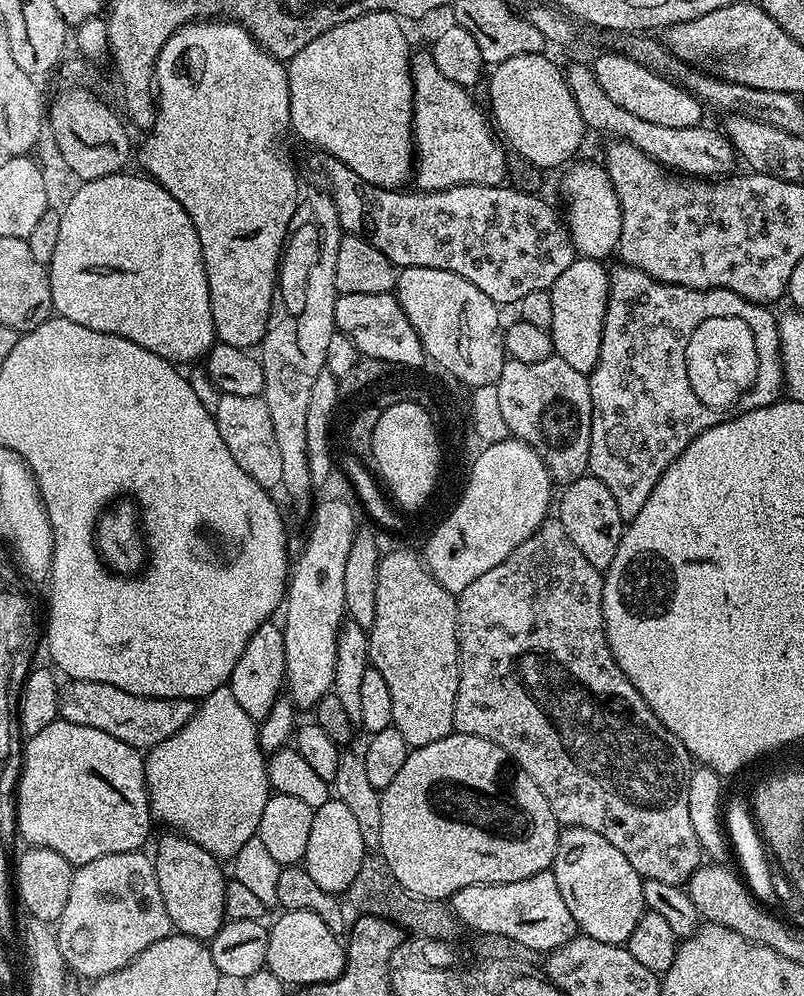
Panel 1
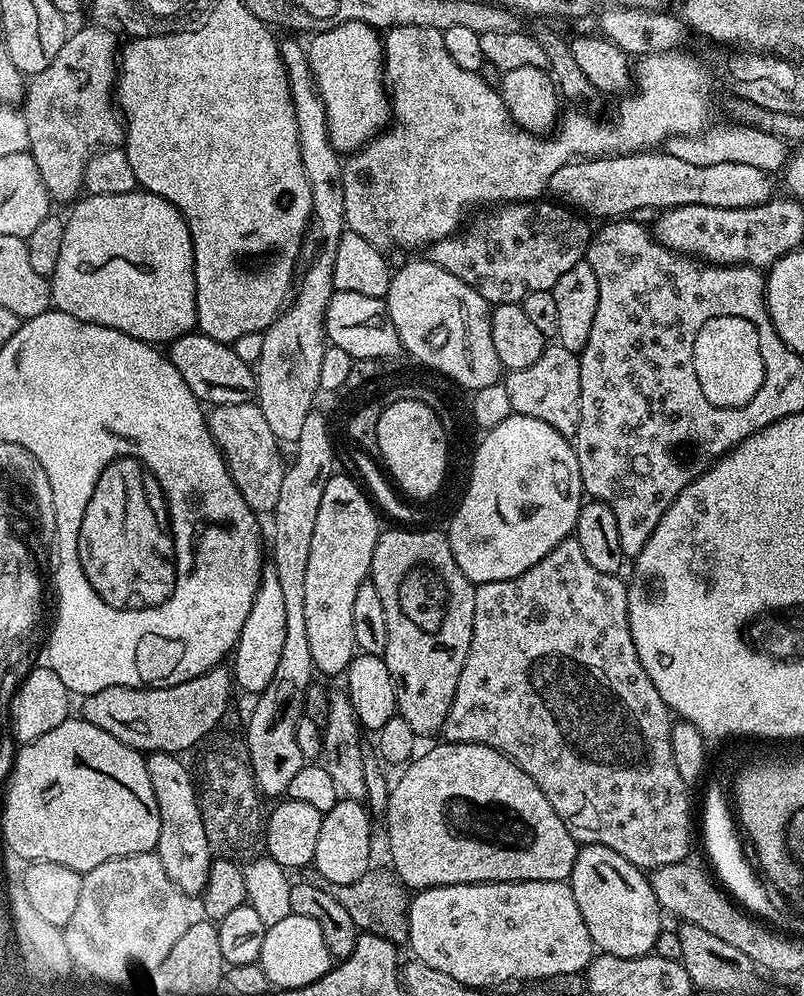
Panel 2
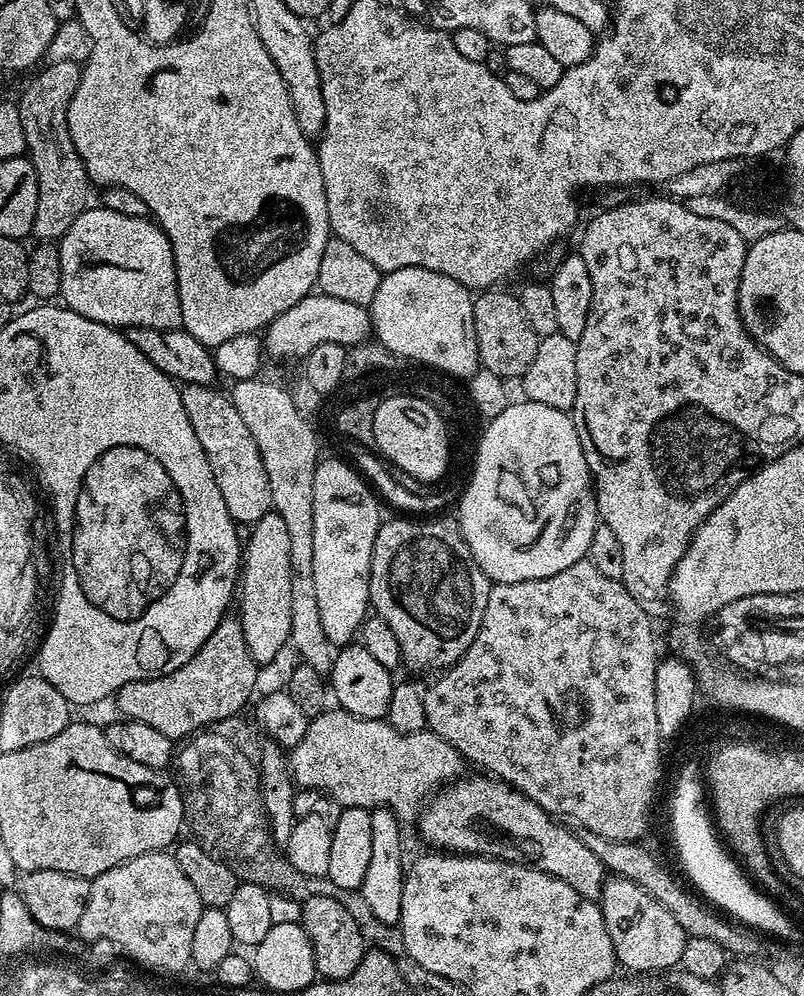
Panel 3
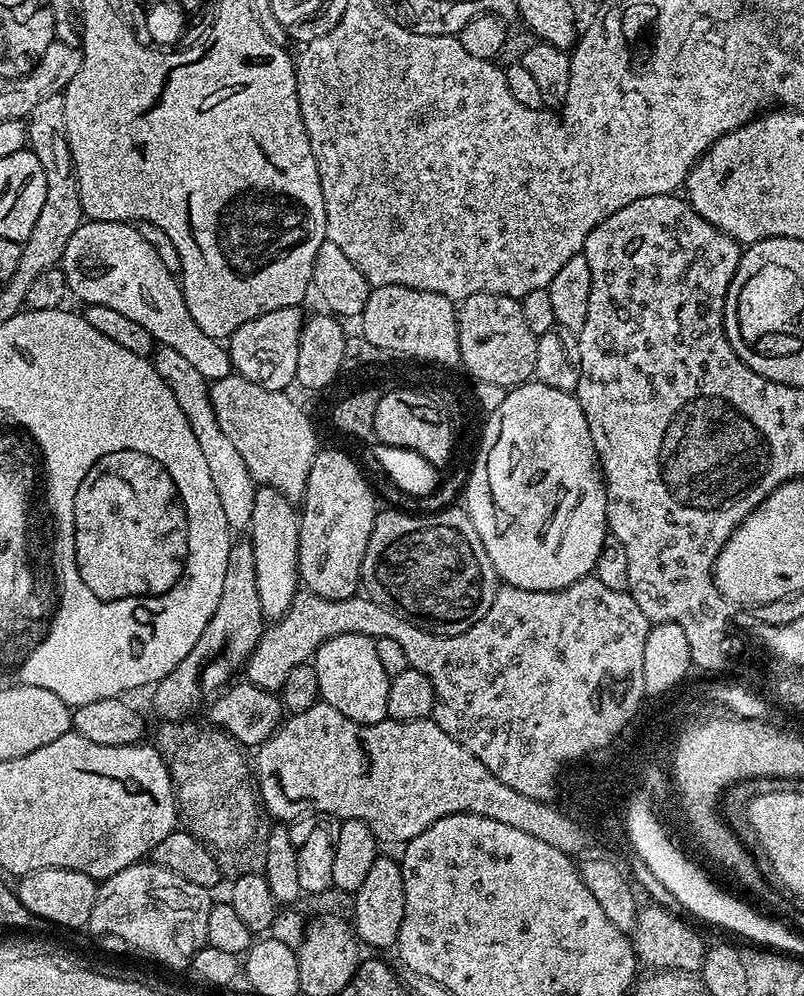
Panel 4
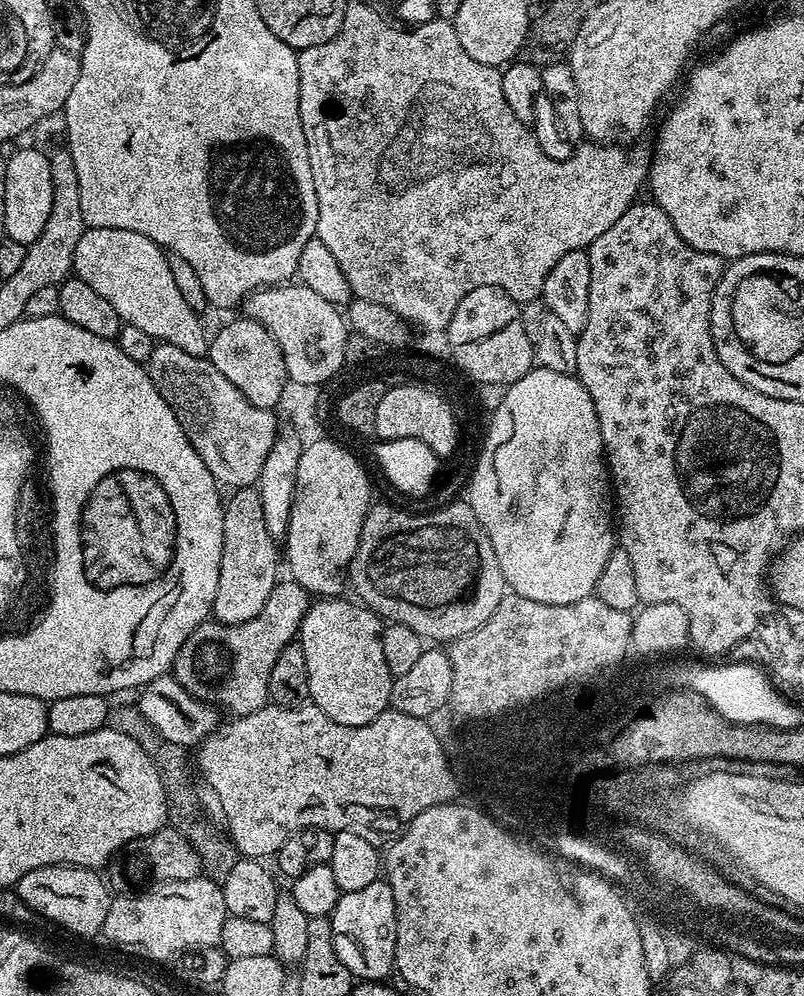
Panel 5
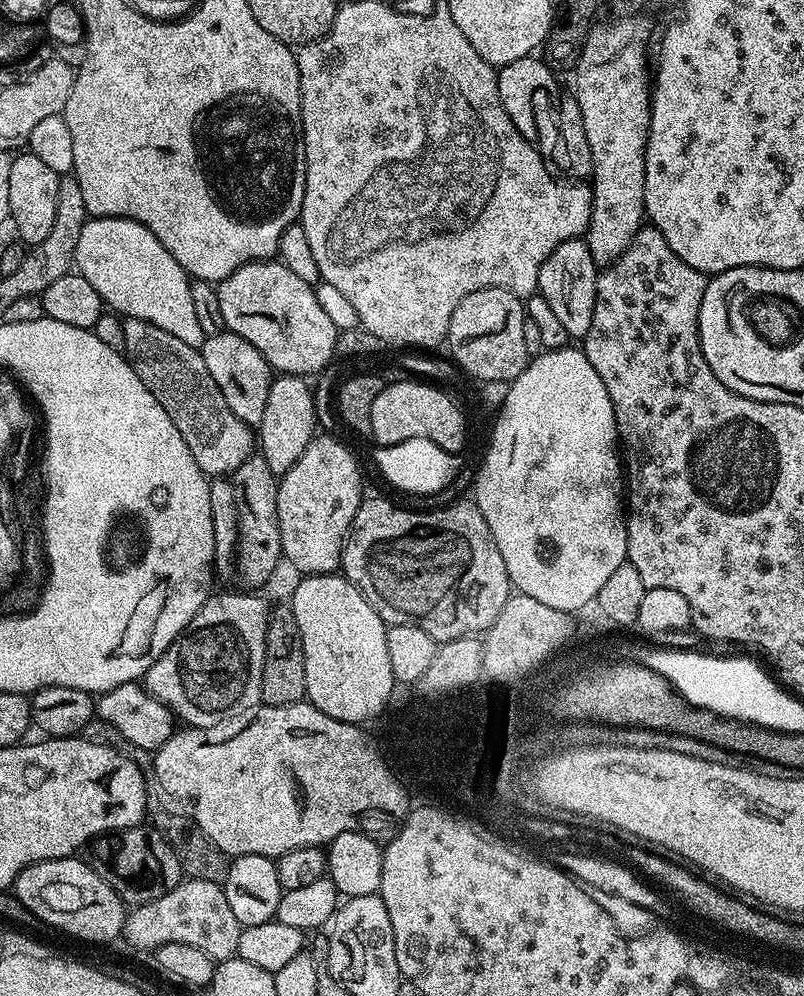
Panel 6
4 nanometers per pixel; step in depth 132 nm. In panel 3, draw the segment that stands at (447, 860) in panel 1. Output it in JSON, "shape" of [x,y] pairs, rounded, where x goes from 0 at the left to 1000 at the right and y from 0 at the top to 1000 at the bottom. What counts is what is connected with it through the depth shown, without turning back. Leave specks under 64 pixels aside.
{"shape":[[[607,777],[592,778],[597,779],[578,778],[549,790],[536,800],[531,810],[524,814],[520,828],[522,827],[524,841],[532,846],[531,850],[537,853],[551,853],[558,857],[608,859],[611,863],[653,867],[657,871],[668,871],[704,886],[704,890],[719,894],[719,898],[724,898],[729,903],[741,904],[751,892],[754,873],[749,865],[744,865],[744,860],[729,850],[729,845],[724,845],[710,830],[688,821],[683,815],[674,813],[674,809],[650,799],[636,787],[629,787],[626,783],[616,782]]]}

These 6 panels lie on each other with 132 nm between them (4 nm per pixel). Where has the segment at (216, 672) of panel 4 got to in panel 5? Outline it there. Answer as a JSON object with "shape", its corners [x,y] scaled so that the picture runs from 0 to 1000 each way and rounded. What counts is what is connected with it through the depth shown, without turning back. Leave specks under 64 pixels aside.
{"shape":[[[317,488],[296,490],[287,497],[279,502],[276,568],[271,568],[271,592],[266,592],[264,605],[264,618],[274,627],[311,624],[311,620],[331,608],[331,600],[336,600],[336,592],[341,592],[346,584],[346,548],[326,521],[326,502],[321,492]]]}

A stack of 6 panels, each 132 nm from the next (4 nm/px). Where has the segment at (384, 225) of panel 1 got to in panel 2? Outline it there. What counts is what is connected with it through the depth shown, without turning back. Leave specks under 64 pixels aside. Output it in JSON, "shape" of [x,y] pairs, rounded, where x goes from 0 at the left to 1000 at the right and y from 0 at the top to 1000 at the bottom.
{"shape":[[[673,199],[665,203],[623,205],[603,213],[607,214],[588,229],[578,228],[571,235],[556,237],[532,246],[530,259],[536,265],[550,267],[550,271],[565,275],[565,279],[575,279],[575,283],[600,295],[600,299],[606,301],[608,306],[646,305],[654,299],[654,295],[664,295],[664,291],[685,293],[694,279],[699,279],[704,271],[710,271],[731,256],[738,226],[731,226],[735,224],[723,214],[695,203],[683,203]]]}

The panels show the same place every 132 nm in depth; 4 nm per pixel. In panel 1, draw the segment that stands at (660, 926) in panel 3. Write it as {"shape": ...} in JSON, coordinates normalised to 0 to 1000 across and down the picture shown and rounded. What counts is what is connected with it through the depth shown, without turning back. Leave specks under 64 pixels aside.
{"shape":[[[701,831],[694,841],[694,853],[689,857],[685,872],[694,886],[694,895],[704,906],[709,918],[714,918],[718,933],[725,939],[755,948],[780,949],[794,922],[803,914],[799,890],[801,884],[779,865],[779,857],[767,853],[739,833]]]}

